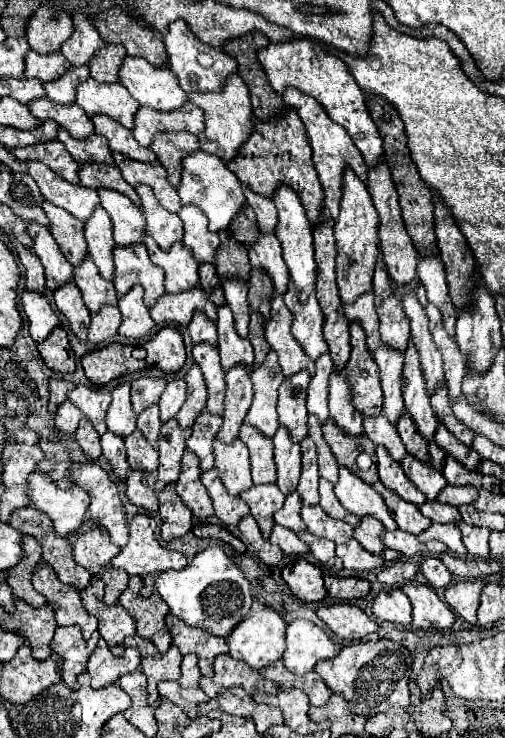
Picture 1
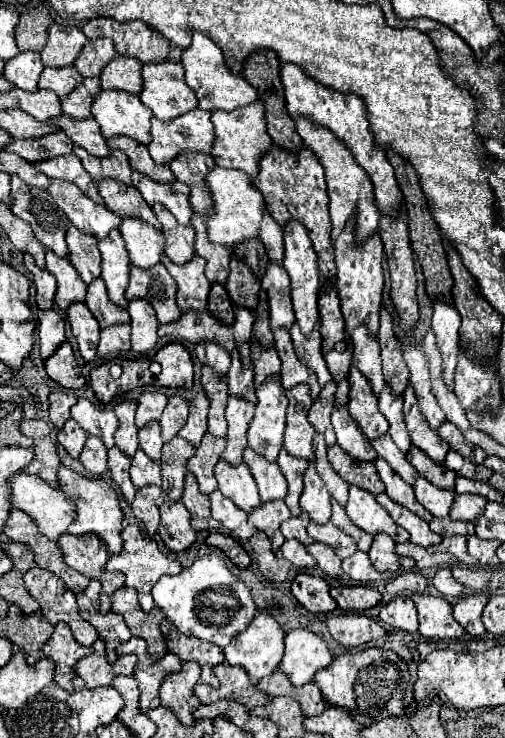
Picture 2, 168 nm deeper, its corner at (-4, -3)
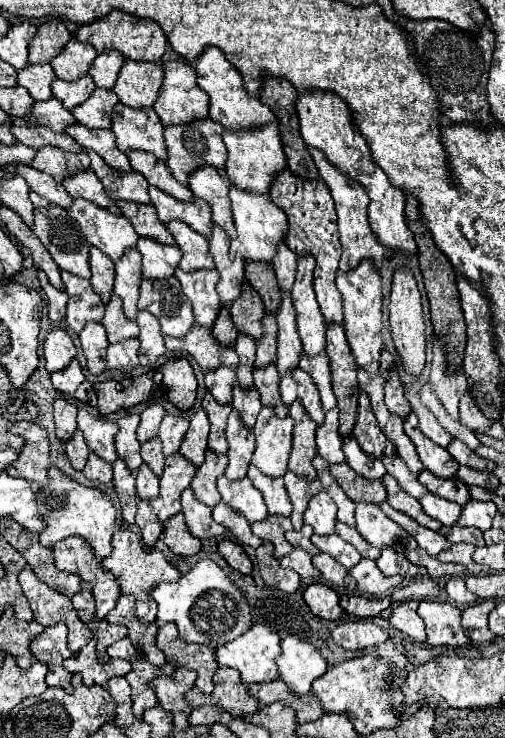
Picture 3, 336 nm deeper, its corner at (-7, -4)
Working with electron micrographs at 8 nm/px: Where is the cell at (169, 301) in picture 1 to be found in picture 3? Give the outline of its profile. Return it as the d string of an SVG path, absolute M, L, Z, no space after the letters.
M195 323L195 325L189 329L189 333L185 333L183 337L165 337L165 347L167 347L169 353L179 353L179 351L183 351L183 353L191 355L191 357L199 363L199 367L201 367L203 371L215 369L215 367L219 367L219 365L237 365L237 353L235 353L235 349L221 345L221 343L213 337L211 329L199 327L197 323Z

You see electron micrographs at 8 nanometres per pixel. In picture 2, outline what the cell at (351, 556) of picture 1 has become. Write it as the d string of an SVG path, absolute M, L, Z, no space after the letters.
M356 552L354 556L342 560L342 570L356 582L356 584L370 584L378 580L390 580L392 574L388 572L378 572L366 552Z

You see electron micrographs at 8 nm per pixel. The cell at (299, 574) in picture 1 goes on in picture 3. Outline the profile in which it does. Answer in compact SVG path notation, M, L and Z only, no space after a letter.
M321 583L307 585L307 589L303 591L303 599L309 605L311 613L317 617L323 617L329 621L343 617L343 609L339 605L339 595L327 585L321 585Z

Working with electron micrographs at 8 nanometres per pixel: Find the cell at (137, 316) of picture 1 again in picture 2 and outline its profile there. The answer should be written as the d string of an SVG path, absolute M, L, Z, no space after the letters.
M132 300L128 304L132 326L132 350L140 356L148 354L158 342L158 320L148 300Z

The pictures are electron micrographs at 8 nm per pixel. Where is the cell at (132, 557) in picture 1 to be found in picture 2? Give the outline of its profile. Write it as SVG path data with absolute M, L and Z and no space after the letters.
M130 524L130 526L126 526L126 528L122 530L122 540L124 540L122 552L116 554L116 556L110 556L106 568L108 568L110 572L122 572L122 574L126 576L126 582L124 582L124 584L126 584L128 588L136 588L142 610L144 610L144 612L150 612L150 610L154 608L154 600L152 600L152 594L150 594L154 582L158 582L158 578L162 578L162 576L166 576L166 574L180 574L180 572L182 572L182 566L180 566L180 562L176 562L176 560L168 558L166 554L162 554L160 548L158 548L158 544L156 544L154 540L150 540L150 538L140 530L140 526L136 526L136 524Z

